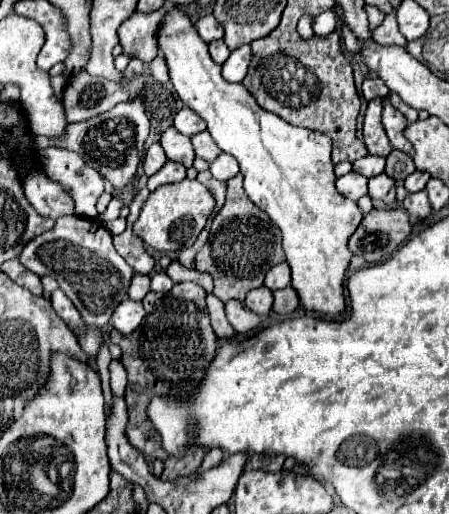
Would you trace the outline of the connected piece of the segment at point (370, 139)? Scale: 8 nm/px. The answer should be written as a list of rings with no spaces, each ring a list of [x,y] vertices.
[[[381,99],[369,101],[369,107],[365,111],[365,121],[363,121],[363,139],[369,149],[369,155],[387,157],[393,147],[385,135],[385,129],[381,123],[381,111],[383,111]]]

